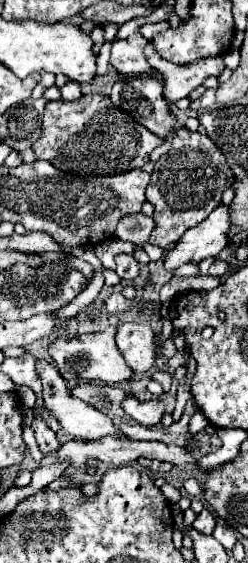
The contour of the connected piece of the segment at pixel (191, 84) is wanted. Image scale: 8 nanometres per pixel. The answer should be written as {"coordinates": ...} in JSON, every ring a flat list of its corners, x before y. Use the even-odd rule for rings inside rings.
{"coordinates":[[150,43,146,45,144,55,146,55,148,63,152,65,152,69,156,69,166,79,164,96,171,111,172,103,182,97,188,97,188,93,192,89,196,89,198,85,202,85,202,81,206,77,218,77,224,71,222,57,212,57,212,59,196,61,192,65,182,67,182,65,172,65,170,61,162,59]]}

